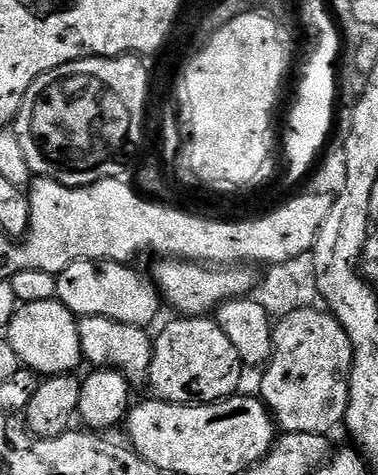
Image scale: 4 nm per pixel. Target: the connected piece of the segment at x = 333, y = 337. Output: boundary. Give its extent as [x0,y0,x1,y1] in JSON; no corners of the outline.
[259,308,353,436]

